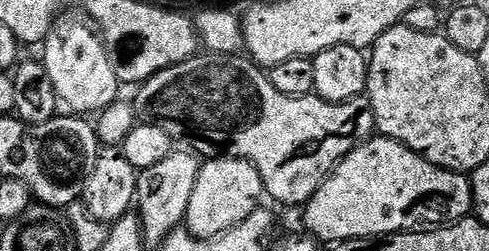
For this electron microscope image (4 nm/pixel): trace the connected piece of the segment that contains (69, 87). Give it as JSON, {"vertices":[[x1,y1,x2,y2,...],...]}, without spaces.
{"vertices":[[56,21,55,27,47,33,47,41,42,43,43,67,49,80,53,80,60,103,71,109,68,111,79,116,98,115,99,111,109,108,109,104,120,97,121,83,115,63,102,37,86,21,63,21]]}

